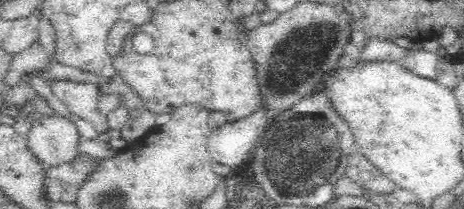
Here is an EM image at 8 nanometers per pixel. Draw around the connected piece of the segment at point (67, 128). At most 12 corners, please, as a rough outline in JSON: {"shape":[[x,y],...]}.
{"shape":[[39,115],[26,137],[39,160],[70,163],[82,137],[68,116]]}

